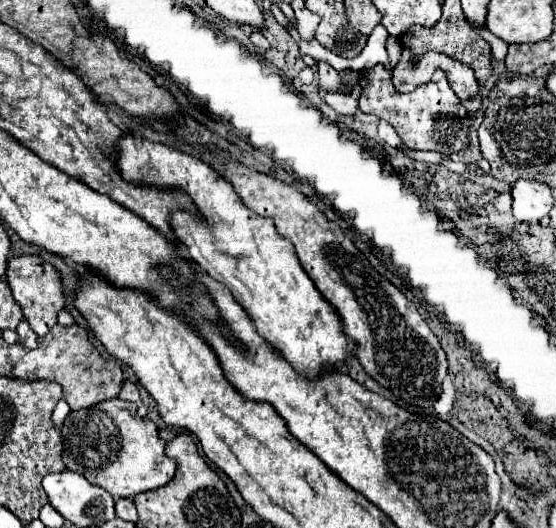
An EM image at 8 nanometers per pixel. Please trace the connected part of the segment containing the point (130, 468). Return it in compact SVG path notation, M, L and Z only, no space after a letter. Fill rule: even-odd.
M109 399L89 409L71 411L61 429L61 443L63 443L63 463L67 465L67 469L81 473L89 483L103 487L115 499L135 497L141 491L151 491L167 485L173 479L177 467L175 461L165 455L165 441L159 439L155 423L147 417L139 417L135 405L121 399ZM115 427L119 433L117 457L115 457Z

